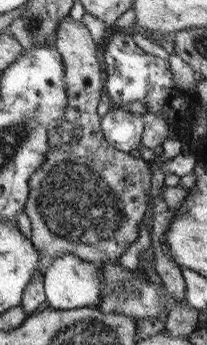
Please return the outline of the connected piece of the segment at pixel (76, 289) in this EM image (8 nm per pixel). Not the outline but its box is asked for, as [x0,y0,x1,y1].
[43,254,104,311]

